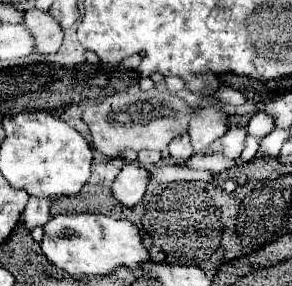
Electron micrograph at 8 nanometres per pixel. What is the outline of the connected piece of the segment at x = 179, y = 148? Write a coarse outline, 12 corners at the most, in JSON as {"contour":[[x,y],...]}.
{"contour":[[188,134],[168,144],[174,160],[188,160],[194,154]]}

